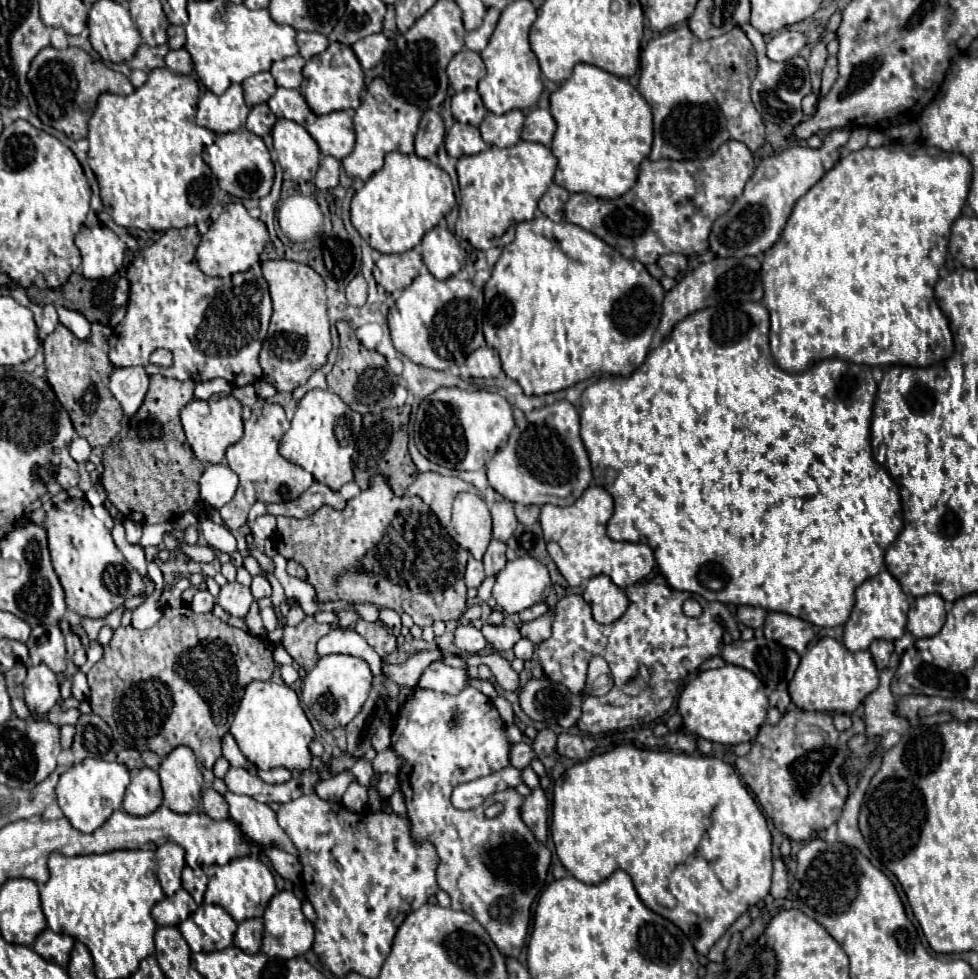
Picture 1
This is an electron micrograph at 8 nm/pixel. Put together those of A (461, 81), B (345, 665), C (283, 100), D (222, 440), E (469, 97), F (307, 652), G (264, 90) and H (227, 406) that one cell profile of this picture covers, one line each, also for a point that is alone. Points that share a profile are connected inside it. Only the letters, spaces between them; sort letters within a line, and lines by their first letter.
A
B
C
D H
E
F
G

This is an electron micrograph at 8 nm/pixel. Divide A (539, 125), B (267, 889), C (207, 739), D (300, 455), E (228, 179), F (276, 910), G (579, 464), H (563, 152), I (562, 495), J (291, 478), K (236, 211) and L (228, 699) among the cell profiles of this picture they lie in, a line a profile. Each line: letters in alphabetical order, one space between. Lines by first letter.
A
B
C L
D
E
F
G I
H
J
K

